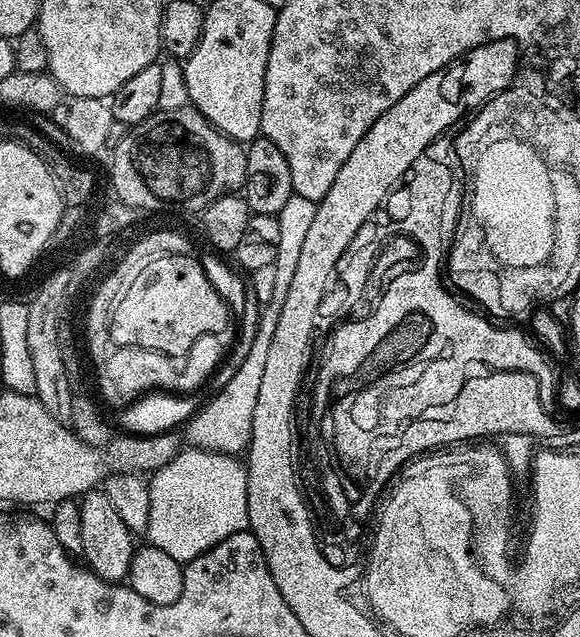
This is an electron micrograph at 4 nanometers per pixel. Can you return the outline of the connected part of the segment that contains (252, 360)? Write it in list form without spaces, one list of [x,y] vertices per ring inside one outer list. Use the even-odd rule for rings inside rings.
[[[292,195],[284,202],[284,210],[277,214],[280,222],[280,246],[276,250],[274,269],[276,279],[272,290],[272,298],[261,305],[262,313],[258,316],[258,325],[254,328],[254,337],[250,340],[250,349],[246,357],[238,364],[238,369],[230,376],[230,381],[207,402],[202,404],[189,421],[189,443],[195,448],[203,448],[208,452],[225,452],[238,454],[250,443],[252,434],[252,410],[256,410],[256,398],[260,395],[260,378],[264,378],[264,365],[268,359],[268,346],[272,346],[272,334],[276,334],[276,322],[280,318],[280,309],[284,306],[284,297],[288,294],[288,282],[296,271],[296,262],[300,258],[300,250],[308,229],[318,209],[315,201],[303,196]]]

